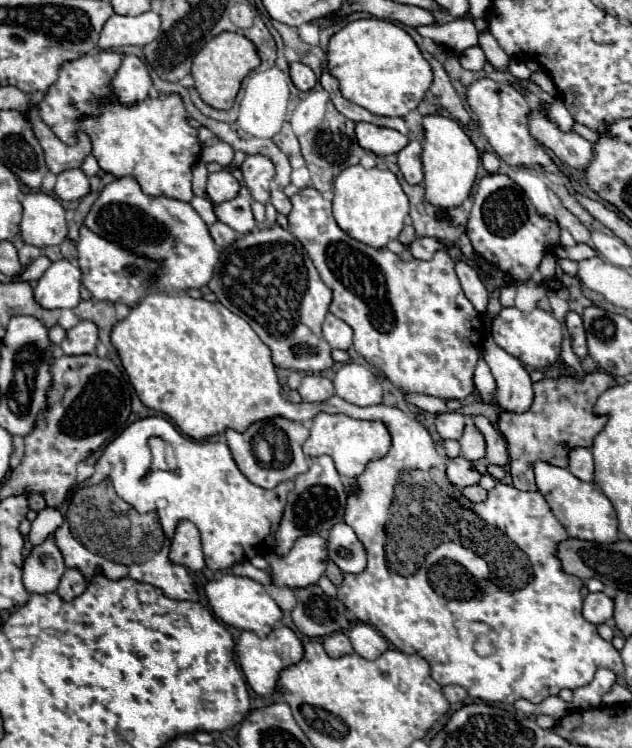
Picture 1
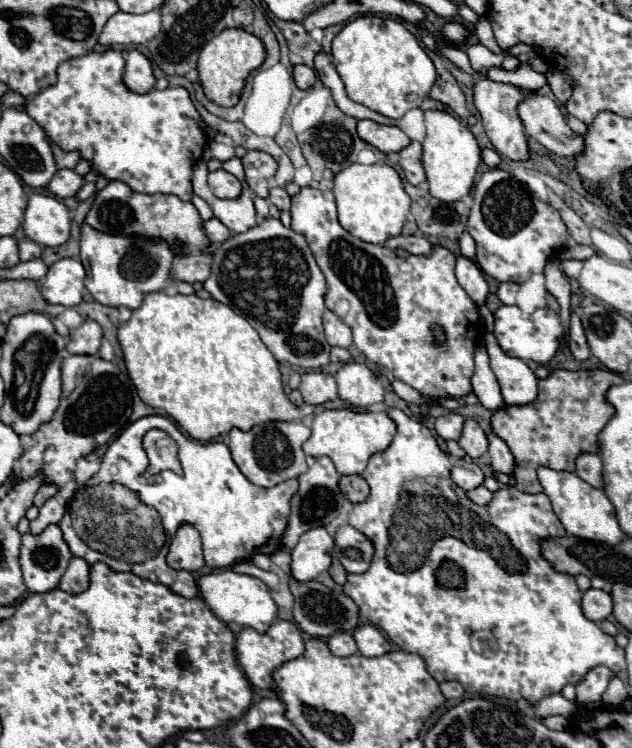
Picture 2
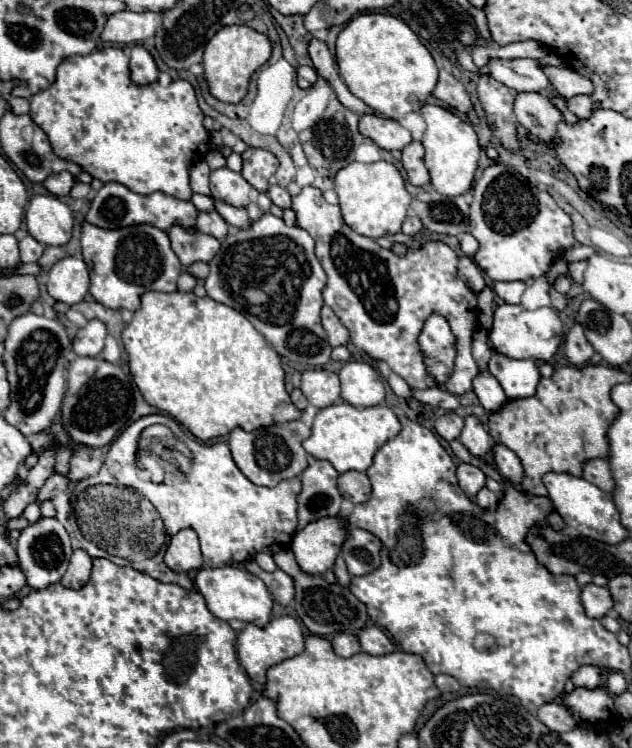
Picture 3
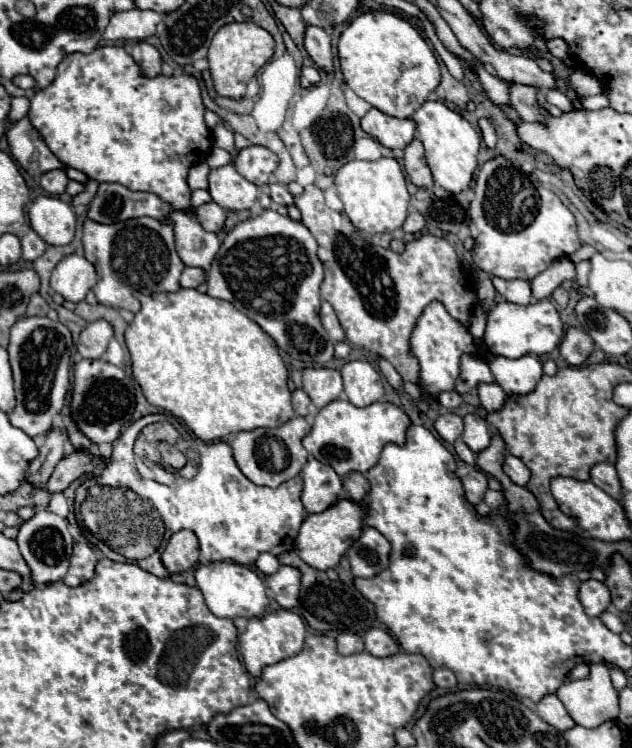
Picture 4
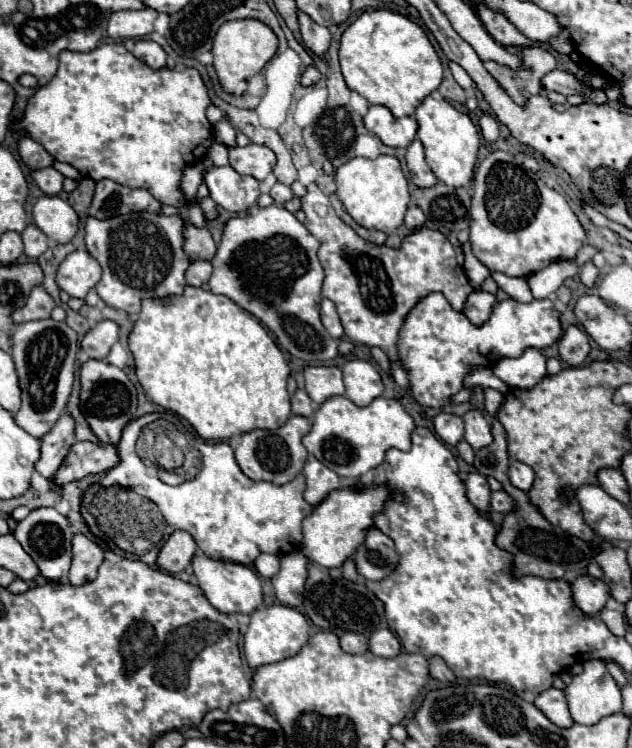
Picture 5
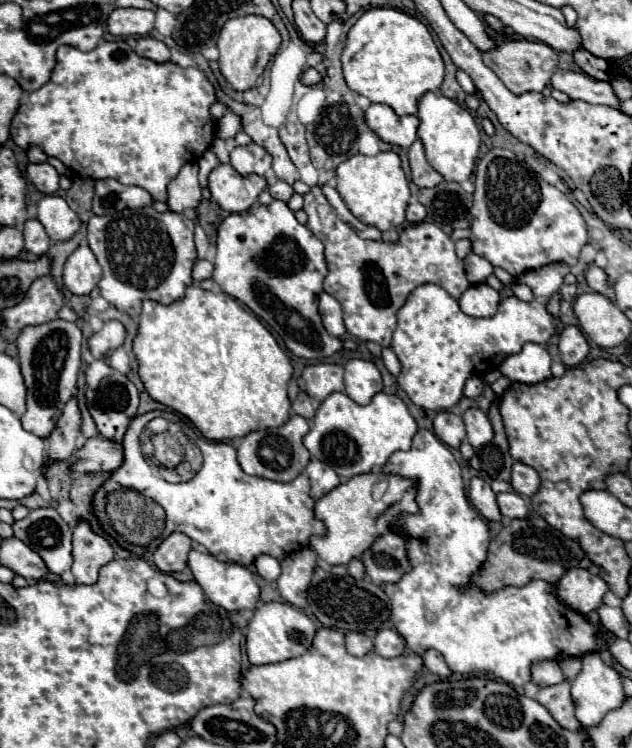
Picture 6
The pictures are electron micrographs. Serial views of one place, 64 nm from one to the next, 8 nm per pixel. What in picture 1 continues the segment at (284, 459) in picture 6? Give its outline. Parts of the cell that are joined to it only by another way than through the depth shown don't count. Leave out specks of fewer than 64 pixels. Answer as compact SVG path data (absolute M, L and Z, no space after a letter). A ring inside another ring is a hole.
M286 418L256 422L242 434L236 430L226 430L228 448L234 462L238 464L240 472L260 488L276 488L280 482L292 480L308 470L308 460L302 452L302 444L308 436L310 432L300 422L292 422Z

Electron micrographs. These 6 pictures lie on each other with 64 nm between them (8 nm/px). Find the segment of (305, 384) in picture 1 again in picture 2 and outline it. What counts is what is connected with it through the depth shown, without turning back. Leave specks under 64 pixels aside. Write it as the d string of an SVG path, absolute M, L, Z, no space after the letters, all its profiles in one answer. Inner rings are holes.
M320 370L304 372L298 390L302 392L304 402L312 404L312 406L320 406L320 404L326 404L326 402L338 398L338 384L336 384L334 376L320 372Z

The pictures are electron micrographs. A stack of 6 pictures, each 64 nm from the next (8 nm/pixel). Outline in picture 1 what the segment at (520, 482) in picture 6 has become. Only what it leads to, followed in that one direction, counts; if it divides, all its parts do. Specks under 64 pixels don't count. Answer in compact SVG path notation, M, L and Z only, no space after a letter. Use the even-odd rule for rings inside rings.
M474 416L474 424L486 438L486 460L488 460L488 464L504 468L510 462L510 456L508 456L506 440L502 438L502 434L484 416Z

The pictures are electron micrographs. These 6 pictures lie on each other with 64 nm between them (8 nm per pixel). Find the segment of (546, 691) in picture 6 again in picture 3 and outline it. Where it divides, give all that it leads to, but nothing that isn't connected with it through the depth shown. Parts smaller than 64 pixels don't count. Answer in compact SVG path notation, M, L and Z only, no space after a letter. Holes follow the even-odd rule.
M544 702L538 708L538 720L542 724L546 724L548 728L552 728L554 732L560 732L560 728L576 728L578 726L578 722L572 718L572 714L556 702Z

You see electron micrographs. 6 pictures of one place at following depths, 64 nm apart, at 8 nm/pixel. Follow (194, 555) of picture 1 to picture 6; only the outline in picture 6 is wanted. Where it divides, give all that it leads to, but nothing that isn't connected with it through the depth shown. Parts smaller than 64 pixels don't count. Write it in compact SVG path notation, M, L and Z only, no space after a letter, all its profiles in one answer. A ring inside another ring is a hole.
M172 532L154 552L154 564L166 574L182 572L186 568L188 552L192 550L192 540L182 532Z

